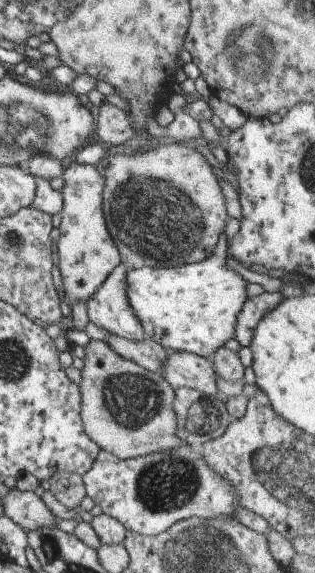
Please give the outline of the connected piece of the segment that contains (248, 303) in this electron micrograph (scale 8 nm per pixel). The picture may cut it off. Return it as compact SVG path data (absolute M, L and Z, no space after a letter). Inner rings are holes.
M263 292L253 298L247 298L235 318L235 330L233 330L233 340L235 340L241 347L249 347L251 342L251 334L253 328L257 326L257 322L268 311L273 310L279 302L283 300L281 294L276 292Z

